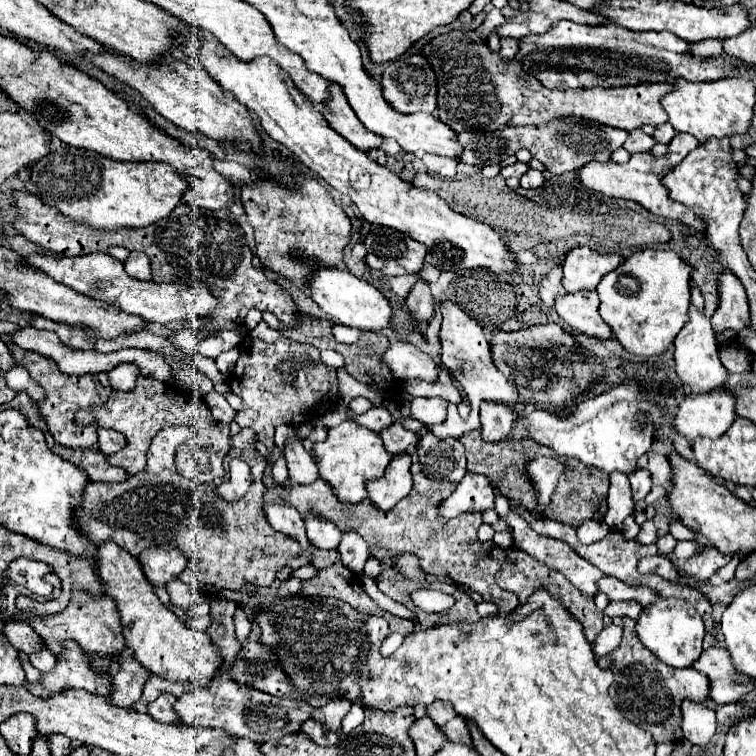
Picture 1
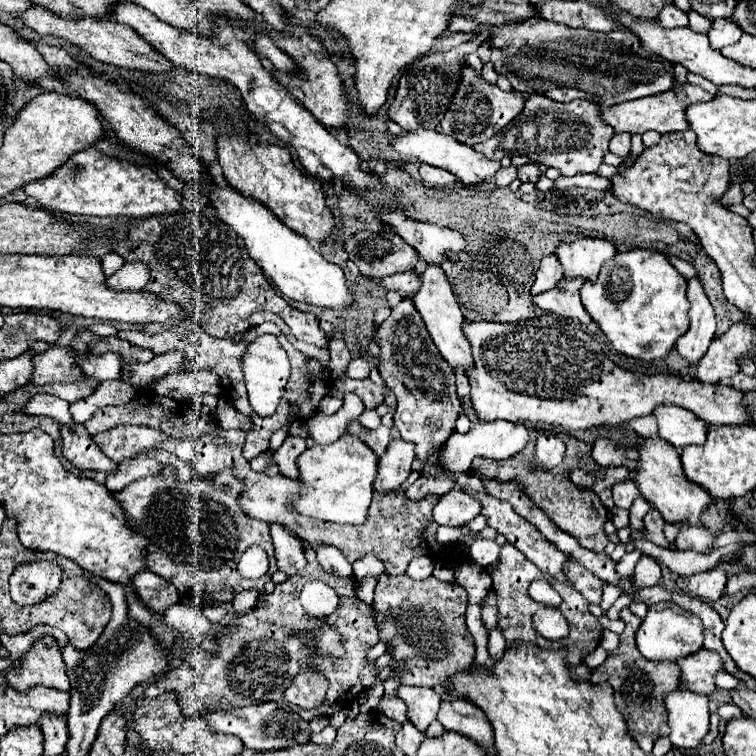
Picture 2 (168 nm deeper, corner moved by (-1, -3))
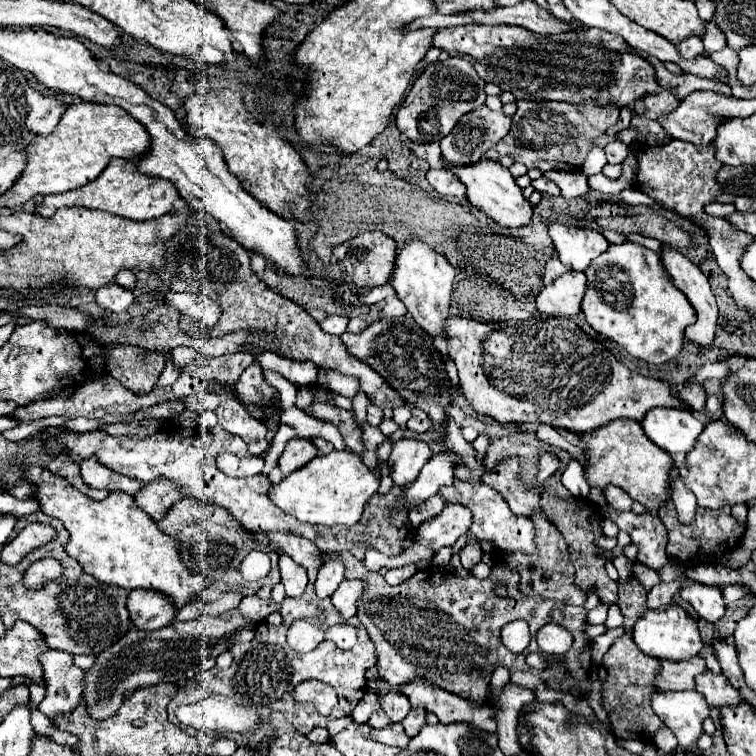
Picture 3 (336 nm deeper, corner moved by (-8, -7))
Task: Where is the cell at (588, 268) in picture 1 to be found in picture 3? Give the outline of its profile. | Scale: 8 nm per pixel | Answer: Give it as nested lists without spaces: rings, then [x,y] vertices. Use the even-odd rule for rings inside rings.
[[[550,222],[548,230],[558,258],[572,270],[586,270],[592,260],[596,260],[610,246],[604,234],[590,228],[568,228],[564,224]]]

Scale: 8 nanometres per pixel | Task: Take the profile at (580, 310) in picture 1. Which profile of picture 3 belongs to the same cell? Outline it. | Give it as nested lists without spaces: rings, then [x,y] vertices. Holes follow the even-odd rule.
[[[568,272],[562,274],[554,284],[546,286],[536,296],[536,308],[546,316],[568,316],[576,318],[582,308],[582,298],[586,294],[586,274],[584,272]]]

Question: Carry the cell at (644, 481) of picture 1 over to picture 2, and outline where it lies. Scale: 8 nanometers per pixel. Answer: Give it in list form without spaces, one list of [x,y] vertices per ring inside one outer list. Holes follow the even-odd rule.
[[[633,480],[617,482],[613,486],[613,502],[619,508],[629,508],[637,496],[639,496],[639,490],[637,490],[637,486],[635,486]]]

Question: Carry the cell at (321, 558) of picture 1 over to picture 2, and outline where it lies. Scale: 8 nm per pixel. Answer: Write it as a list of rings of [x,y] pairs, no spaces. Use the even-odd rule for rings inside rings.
[[[271,524],[271,538],[273,538],[273,546],[275,546],[275,558],[277,558],[277,568],[281,572],[285,572],[287,576],[297,574],[301,568],[305,568],[307,560],[303,554],[303,542],[291,534],[289,530],[285,530],[279,524]]]

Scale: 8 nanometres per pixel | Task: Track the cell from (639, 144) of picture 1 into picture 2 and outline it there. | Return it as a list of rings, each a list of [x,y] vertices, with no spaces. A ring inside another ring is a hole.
[[[623,132],[623,134],[615,134],[611,138],[611,144],[609,144],[609,152],[625,158],[629,154],[629,148],[631,148],[631,134]]]

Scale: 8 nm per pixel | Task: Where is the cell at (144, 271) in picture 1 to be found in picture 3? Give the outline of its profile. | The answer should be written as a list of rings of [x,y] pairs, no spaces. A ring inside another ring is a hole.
[[[106,284],[96,292],[98,306],[106,308],[108,312],[126,312],[134,302],[134,292],[126,290],[118,284]]]

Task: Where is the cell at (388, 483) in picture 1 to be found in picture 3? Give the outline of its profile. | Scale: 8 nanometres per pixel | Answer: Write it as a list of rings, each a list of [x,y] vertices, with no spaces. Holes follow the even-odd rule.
[[[406,438],[406,440],[394,442],[394,448],[388,460],[390,478],[394,480],[394,484],[406,486],[414,482],[414,478],[418,478],[418,472],[430,460],[432,454],[434,450],[426,442],[420,442],[420,440]]]

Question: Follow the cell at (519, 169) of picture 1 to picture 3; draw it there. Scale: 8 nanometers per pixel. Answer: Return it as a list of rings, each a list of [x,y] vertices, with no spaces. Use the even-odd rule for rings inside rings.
[[[544,176],[538,178],[538,180],[532,180],[532,186],[534,186],[538,192],[546,194],[546,196],[560,196],[560,188],[558,188],[554,182],[546,180]]]

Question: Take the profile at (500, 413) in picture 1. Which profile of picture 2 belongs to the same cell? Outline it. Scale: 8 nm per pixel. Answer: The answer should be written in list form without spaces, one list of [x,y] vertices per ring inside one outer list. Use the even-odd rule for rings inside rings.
[[[545,314],[533,320],[521,322],[465,322],[463,334],[467,336],[473,352],[475,366],[467,372],[471,386],[473,408],[483,422],[495,422],[499,418],[509,422],[523,422],[527,426],[549,424],[559,426],[565,432],[587,430],[593,426],[621,426],[633,418],[651,414],[659,404],[675,404],[691,410],[707,424],[751,424],[749,412],[743,406],[743,392],[719,386],[703,384],[697,380],[683,380],[671,374],[641,374],[629,372],[613,364],[603,352],[601,344],[577,322]],[[509,386],[535,386],[535,396],[529,392],[517,392]]]

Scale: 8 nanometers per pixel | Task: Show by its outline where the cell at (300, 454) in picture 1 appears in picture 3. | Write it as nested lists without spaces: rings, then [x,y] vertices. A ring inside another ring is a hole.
[[[292,438],[292,440],[286,444],[286,448],[284,448],[284,452],[282,452],[280,460],[278,460],[282,474],[284,474],[284,476],[292,474],[294,470],[298,470],[298,468],[302,468],[306,462],[310,462],[316,454],[318,454],[318,450],[316,450],[316,446],[314,446],[310,440]]]

